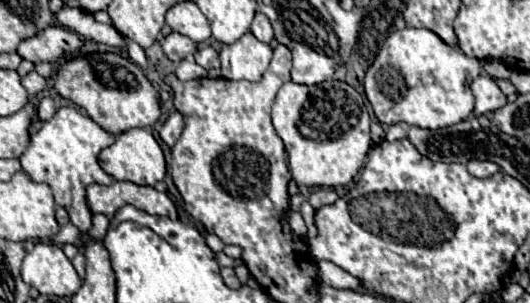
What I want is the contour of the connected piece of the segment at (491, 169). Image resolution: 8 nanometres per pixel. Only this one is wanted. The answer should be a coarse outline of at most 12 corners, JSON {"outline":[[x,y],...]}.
{"outline":[[493,162],[467,164],[467,170],[475,178],[489,178],[501,168]]}

